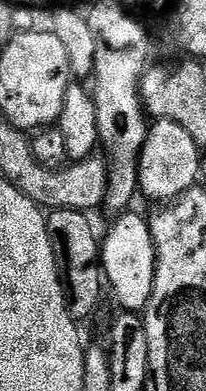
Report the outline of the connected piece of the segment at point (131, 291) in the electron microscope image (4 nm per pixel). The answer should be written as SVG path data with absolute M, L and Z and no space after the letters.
M134 210L119 215L118 220L110 228L110 233L104 236L100 247L102 249L102 271L105 283L114 291L118 299L119 309L128 312L141 313L147 302L152 298L152 286L156 274L158 255L154 249L154 239L150 233L147 217L137 216Z

